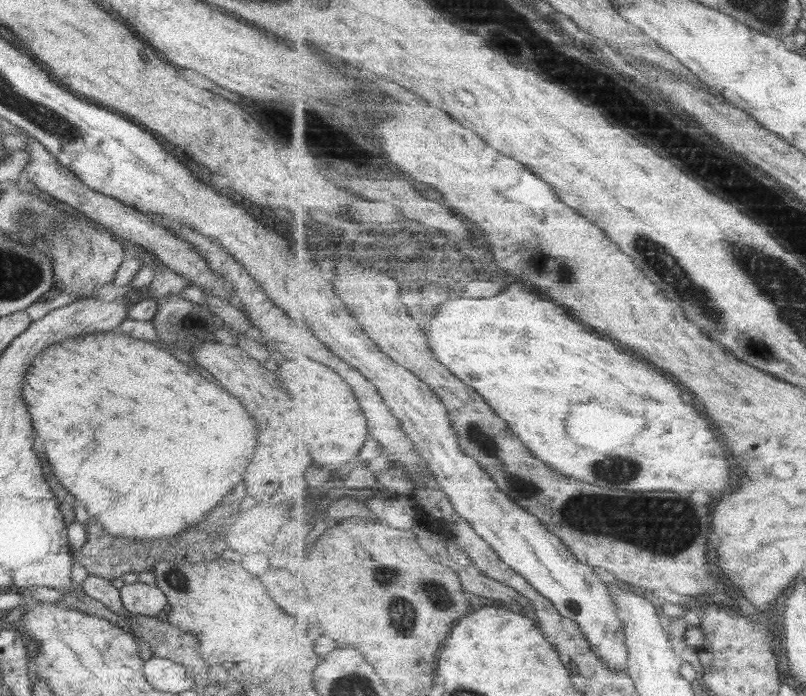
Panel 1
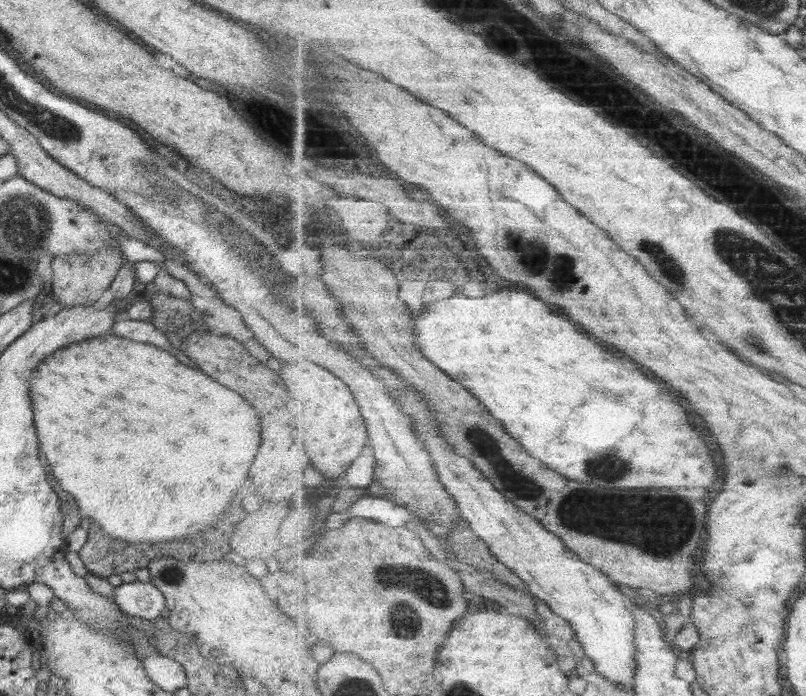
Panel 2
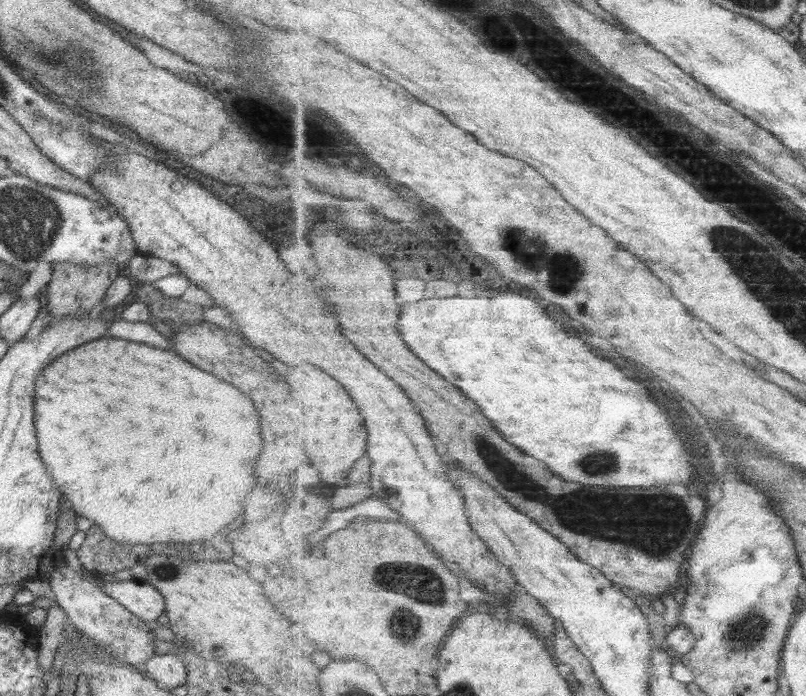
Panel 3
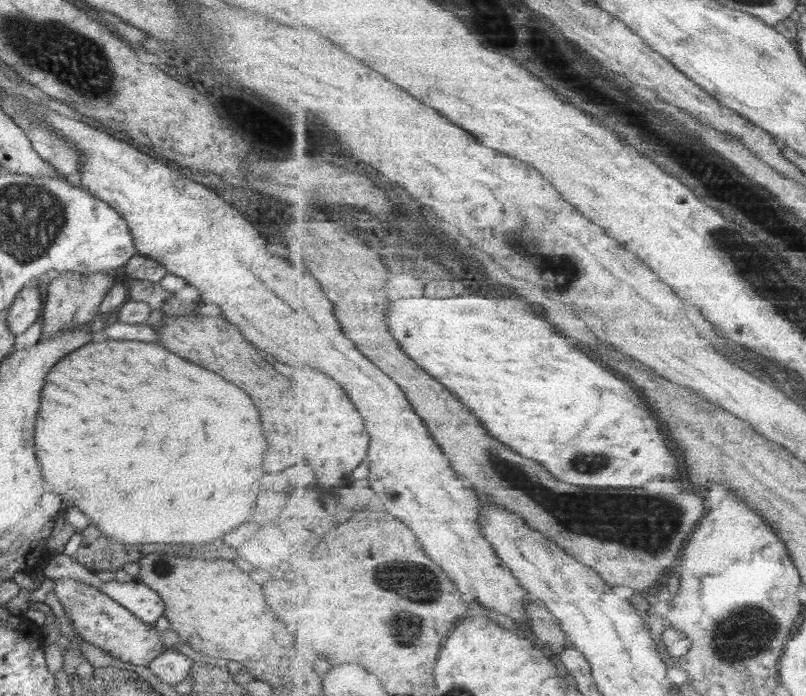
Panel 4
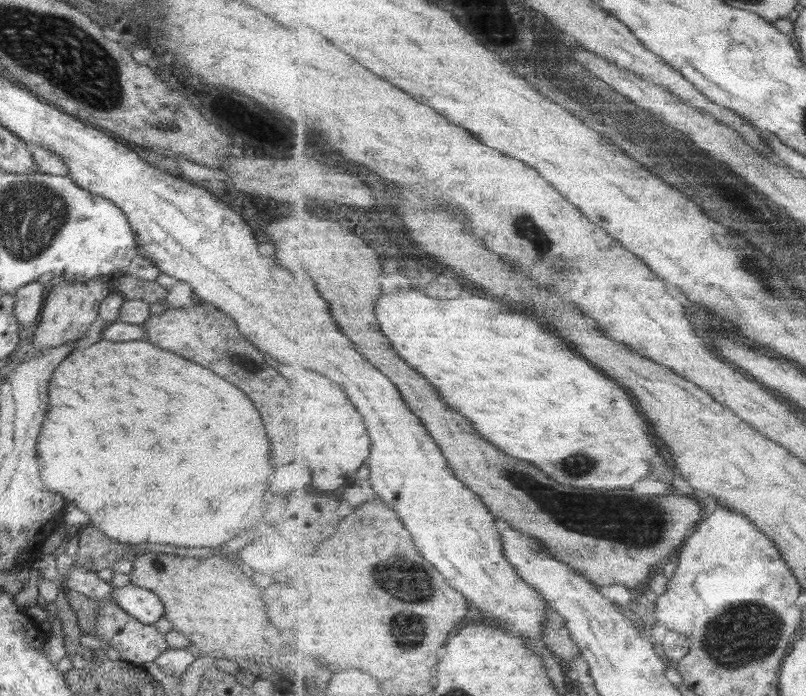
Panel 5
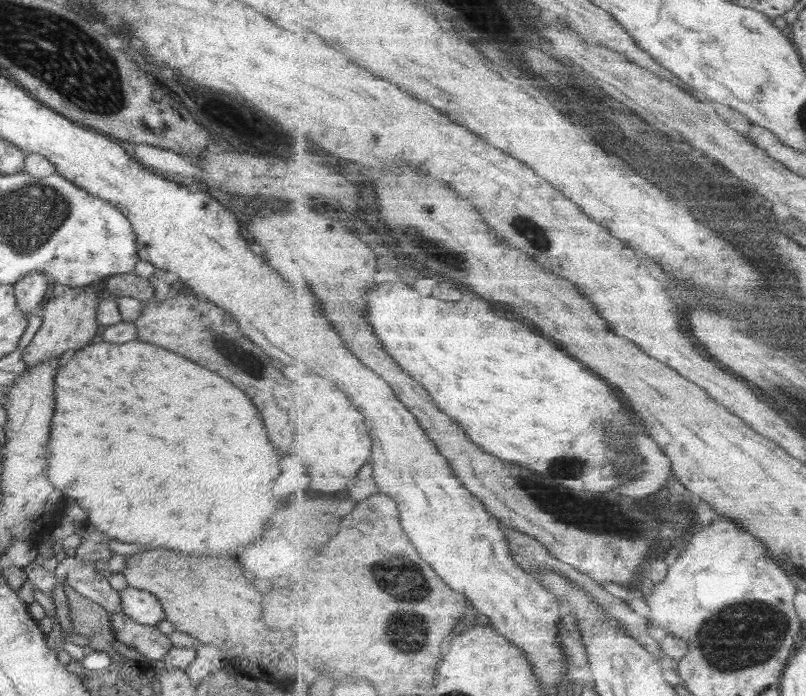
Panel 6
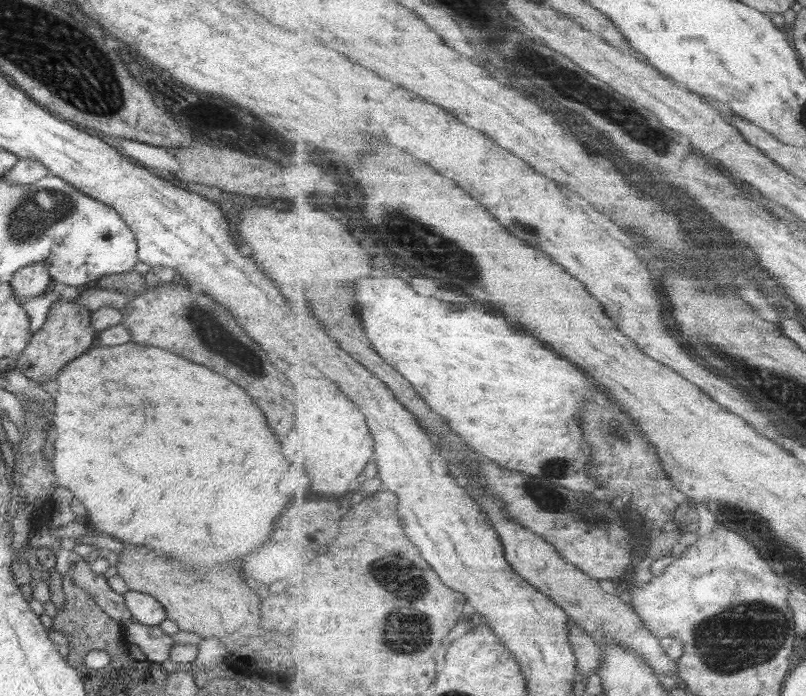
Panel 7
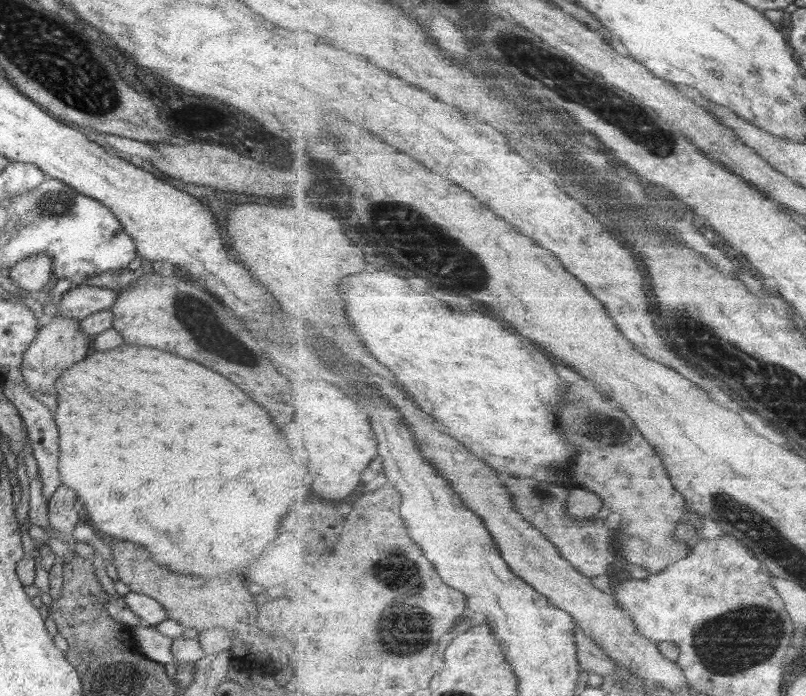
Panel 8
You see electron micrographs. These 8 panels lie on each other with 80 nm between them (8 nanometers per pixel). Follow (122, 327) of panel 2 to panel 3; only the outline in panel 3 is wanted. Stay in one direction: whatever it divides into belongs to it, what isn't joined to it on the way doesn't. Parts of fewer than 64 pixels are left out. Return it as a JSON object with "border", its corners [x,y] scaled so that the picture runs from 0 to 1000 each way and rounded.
{"border":[[[148,458],[132,471],[130,481],[138,486],[185,494],[185,497],[202,500],[202,503],[213,503],[213,500],[210,500],[210,487],[206,487],[197,477],[192,476],[192,473],[181,463],[163,464],[155,463],[153,458]]]}

